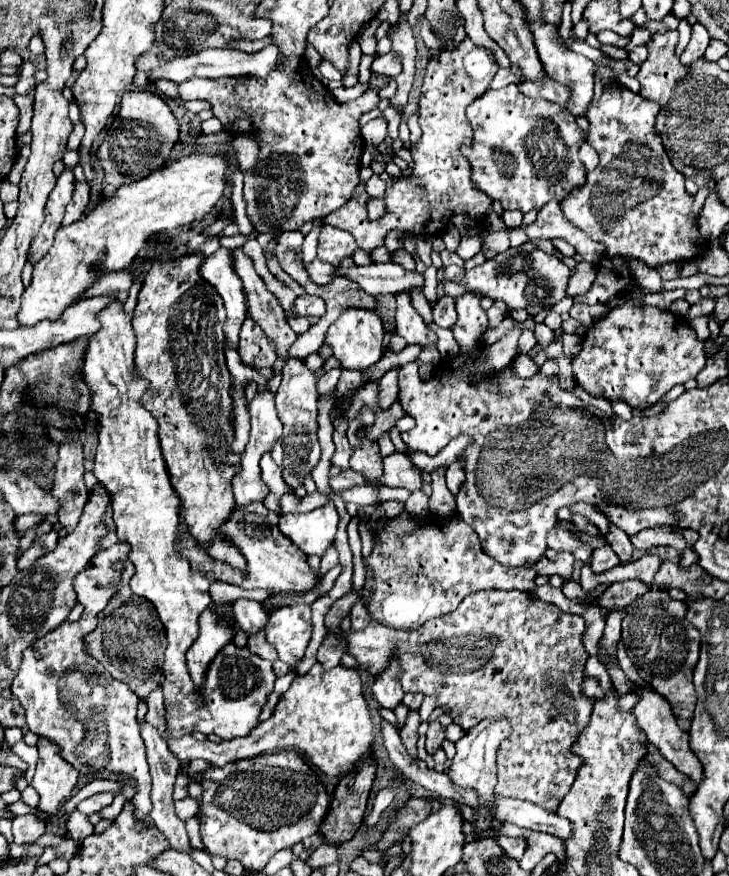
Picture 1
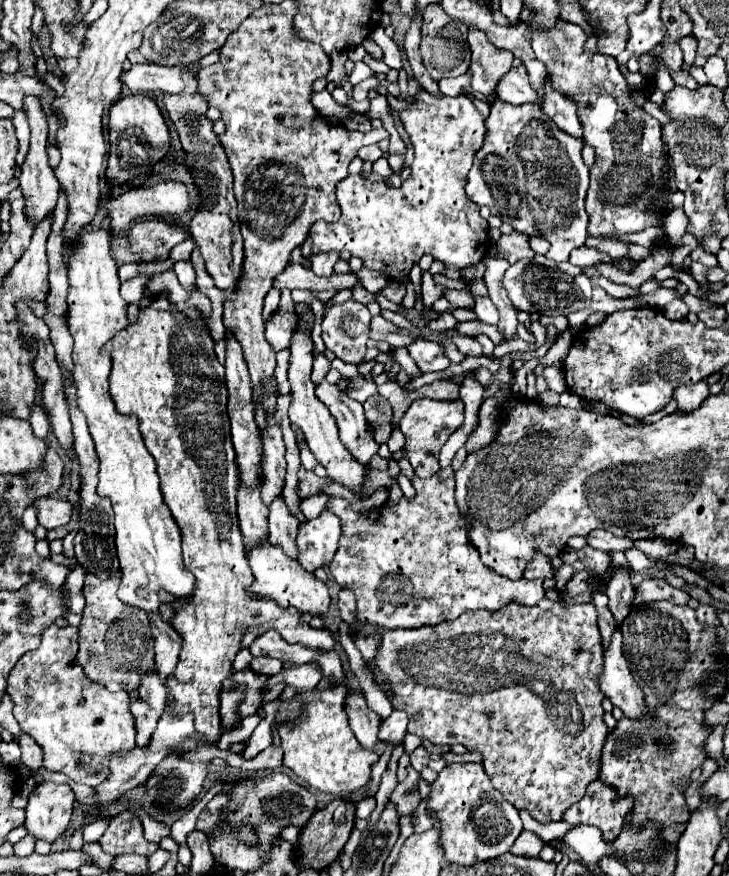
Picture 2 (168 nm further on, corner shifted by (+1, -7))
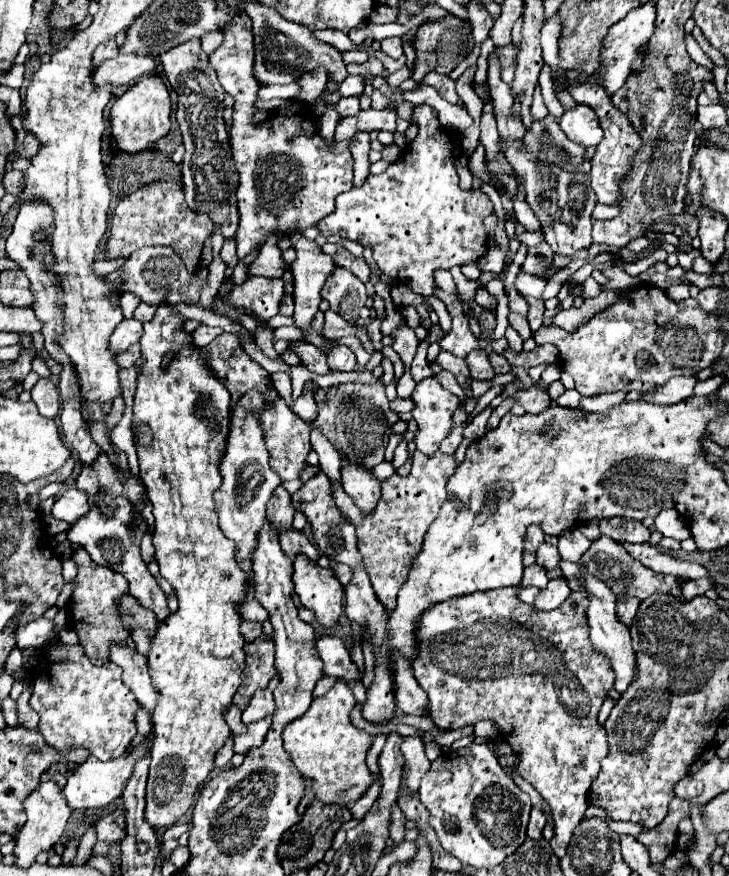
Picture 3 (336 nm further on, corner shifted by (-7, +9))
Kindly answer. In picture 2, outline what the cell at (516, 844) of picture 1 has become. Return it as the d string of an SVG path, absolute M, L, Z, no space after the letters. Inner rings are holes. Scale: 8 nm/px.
M521 832L521 836L515 840L511 852L519 854L519 856L525 856L525 858L535 858L535 856L539 856L543 846L545 846L545 842L537 834Z

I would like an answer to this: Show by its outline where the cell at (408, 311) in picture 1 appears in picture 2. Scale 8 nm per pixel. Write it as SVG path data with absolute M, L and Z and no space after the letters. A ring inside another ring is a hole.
M417 340L407 350L409 350L411 358L417 362L421 372L441 372L449 366L449 358L445 356L441 344Z

